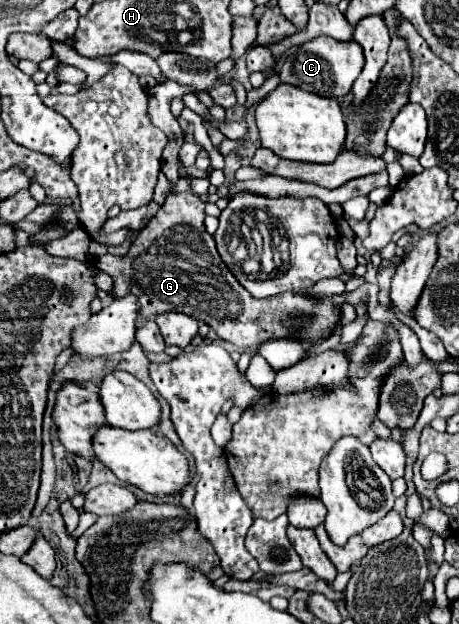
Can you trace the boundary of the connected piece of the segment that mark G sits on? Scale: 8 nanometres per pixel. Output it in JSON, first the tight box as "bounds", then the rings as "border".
{"bounds":[95,192,337,348],"border":[[[171,192],[159,212],[147,222],[147,226],[137,234],[137,238],[131,242],[131,248],[125,256],[113,256],[105,254],[95,260],[95,266],[103,272],[107,272],[115,280],[115,288],[111,296],[125,296],[125,292],[137,294],[139,306],[141,306],[141,318],[139,320],[153,320],[161,312],[183,312],[187,316],[193,316],[195,320],[203,320],[209,324],[221,340],[227,340],[239,348],[257,348],[263,340],[269,338],[301,338],[303,342],[319,342],[321,338],[329,336],[331,328],[337,324],[337,304],[333,304],[329,298],[323,300],[311,300],[301,292],[285,292],[277,294],[273,298],[257,300],[253,298],[231,274],[231,270],[221,260],[215,238],[205,230],[205,206],[209,202],[201,200],[197,194],[185,192],[175,194]]]}

